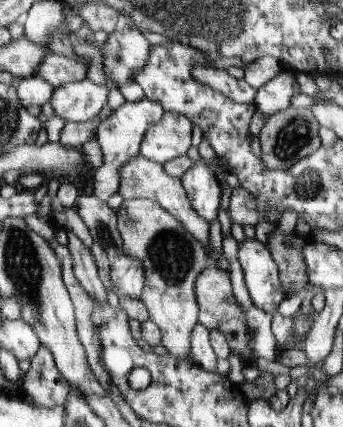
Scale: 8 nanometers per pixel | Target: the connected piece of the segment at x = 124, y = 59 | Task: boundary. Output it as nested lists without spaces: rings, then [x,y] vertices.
[[[122,24],[109,33],[108,39],[100,47],[100,51],[102,51],[102,65],[107,80],[111,79],[119,87],[134,82],[137,73],[149,63],[151,44],[140,30]]]

